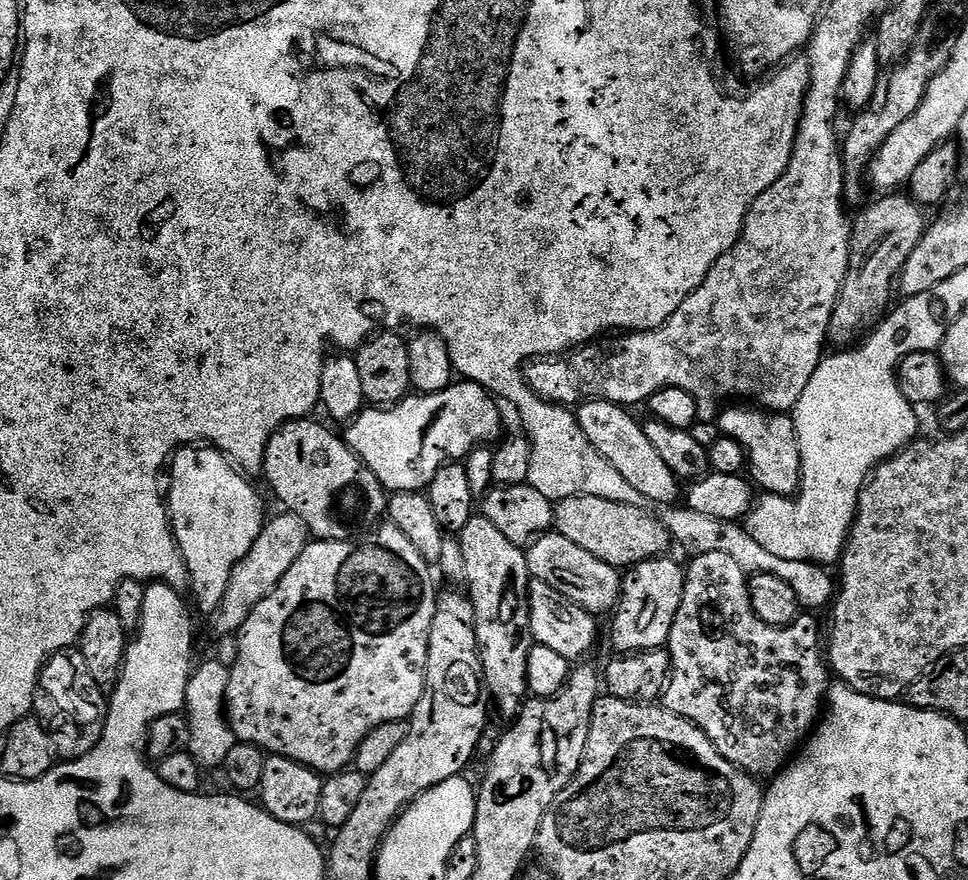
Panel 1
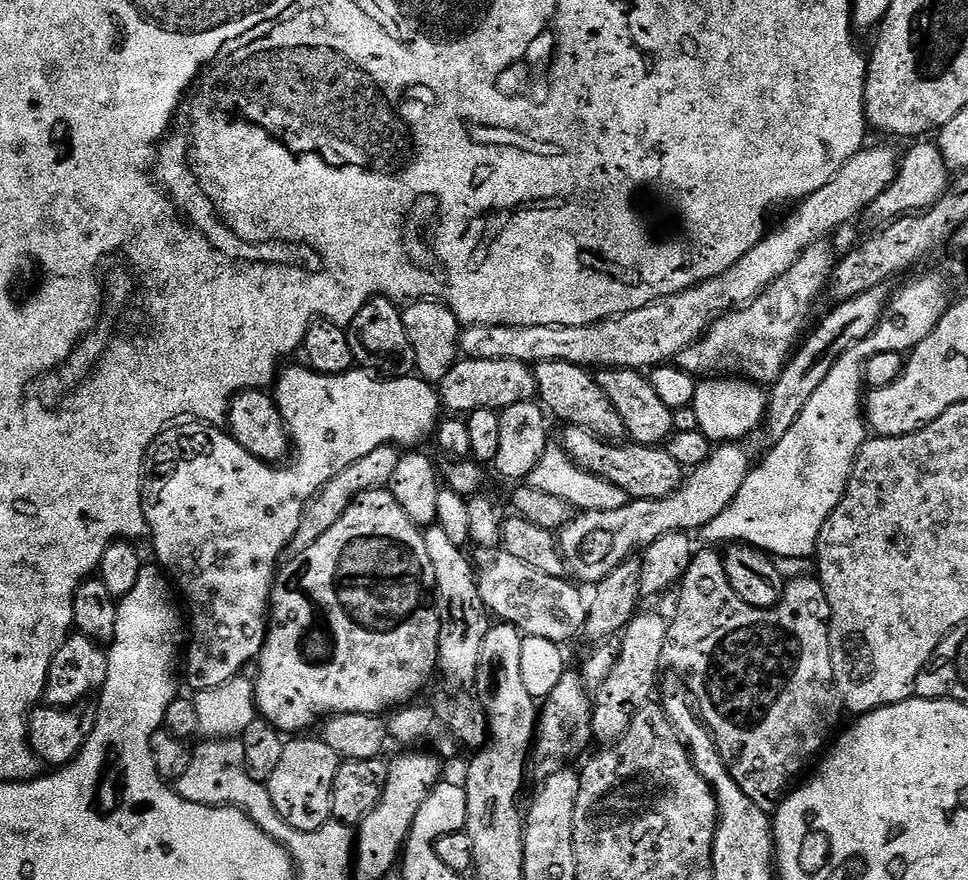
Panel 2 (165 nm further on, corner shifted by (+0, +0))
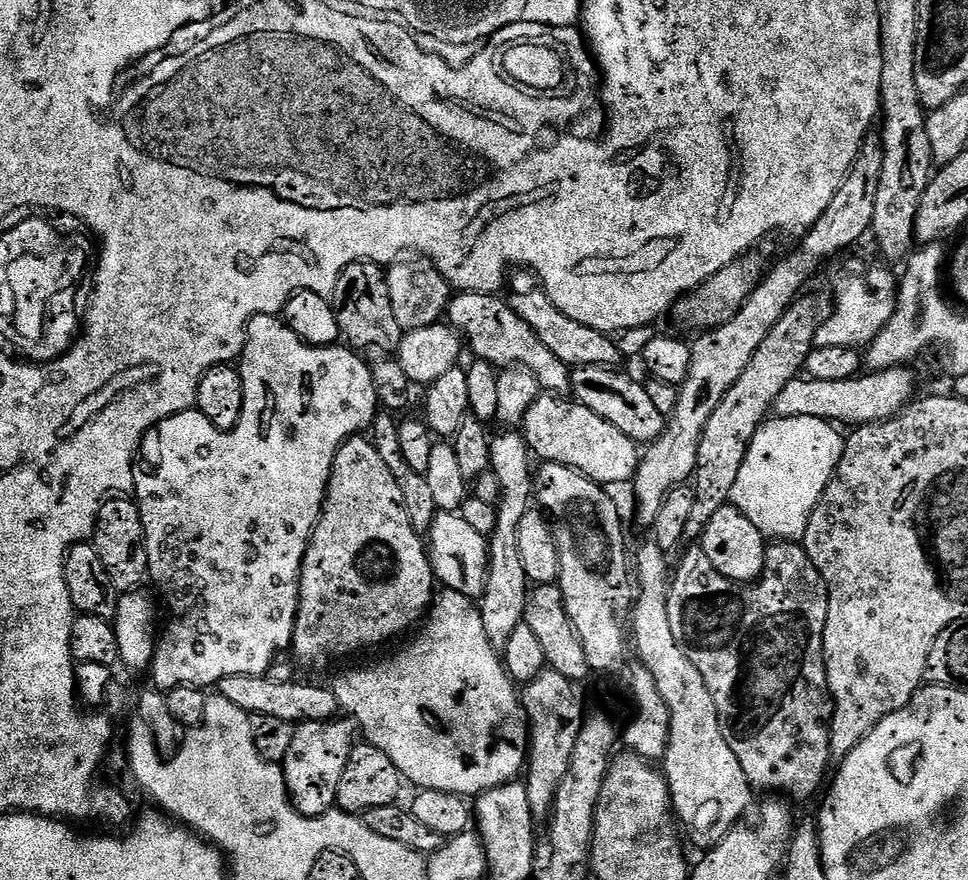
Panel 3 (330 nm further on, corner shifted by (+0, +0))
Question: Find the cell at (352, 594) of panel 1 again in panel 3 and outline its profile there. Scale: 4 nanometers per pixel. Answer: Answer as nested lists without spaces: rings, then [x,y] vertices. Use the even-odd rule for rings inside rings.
[[[367,435],[351,436],[334,458],[324,507],[320,509],[320,519],[316,521],[312,541],[304,555],[291,651],[296,651],[297,658],[306,667],[324,668],[331,660],[358,655],[363,648],[388,644],[403,632],[411,633],[427,617],[437,588],[425,541],[410,522],[394,474],[390,474],[386,462],[382,462],[382,454],[378,454]]]

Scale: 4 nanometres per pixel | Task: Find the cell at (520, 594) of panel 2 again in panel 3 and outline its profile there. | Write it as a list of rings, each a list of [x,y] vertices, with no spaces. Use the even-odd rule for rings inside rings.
[[[437,511],[432,523],[431,532],[426,536],[428,559],[432,561],[432,571],[436,579],[449,592],[457,592],[463,596],[479,598],[484,595],[484,587],[488,581],[488,545],[489,537],[478,534],[478,530],[472,529],[464,519],[455,512]]]

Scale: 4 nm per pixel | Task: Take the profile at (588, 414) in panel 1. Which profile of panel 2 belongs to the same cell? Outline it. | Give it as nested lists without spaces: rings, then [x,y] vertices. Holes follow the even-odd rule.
[[[544,361],[535,365],[536,396],[539,403],[553,417],[564,420],[565,425],[573,424],[590,430],[596,436],[615,441],[625,435],[622,418],[618,418],[618,410],[614,410],[614,402],[598,386],[595,375],[589,369],[570,362]]]

